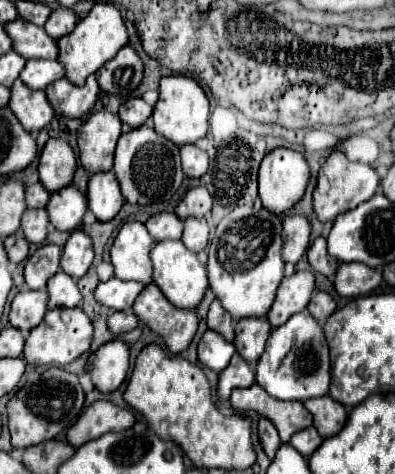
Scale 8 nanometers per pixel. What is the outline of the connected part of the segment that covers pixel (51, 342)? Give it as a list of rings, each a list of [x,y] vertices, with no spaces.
[[[54,308],[48,310],[44,320],[30,332],[24,344],[24,358],[32,366],[66,366],[80,354],[90,350],[92,324],[80,308]]]

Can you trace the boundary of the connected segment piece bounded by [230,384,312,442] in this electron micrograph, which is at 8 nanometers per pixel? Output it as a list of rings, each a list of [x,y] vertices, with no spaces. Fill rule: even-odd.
[[[252,384],[248,388],[236,388],[230,396],[230,404],[234,410],[240,412],[252,410],[268,418],[278,428],[282,442],[288,442],[292,434],[312,426],[312,416],[310,412],[306,412],[302,402],[284,402],[272,398],[258,384]]]

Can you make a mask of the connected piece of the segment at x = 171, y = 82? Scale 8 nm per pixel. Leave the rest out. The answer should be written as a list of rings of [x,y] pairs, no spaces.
[[[166,76],[160,80],[160,98],[154,106],[154,130],[178,146],[194,144],[208,132],[208,98],[198,82],[188,76]]]

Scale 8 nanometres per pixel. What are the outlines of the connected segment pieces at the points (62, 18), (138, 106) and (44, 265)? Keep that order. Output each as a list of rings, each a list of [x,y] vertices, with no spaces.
[[[58,8],[50,14],[50,20],[44,24],[44,30],[46,30],[46,34],[50,34],[50,38],[58,40],[58,38],[70,34],[74,30],[76,22],[78,22],[78,18],[70,8]]]
[[[130,98],[120,106],[120,120],[130,126],[130,128],[138,128],[142,126],[148,116],[152,114],[152,106],[148,106],[142,98]]]
[[[40,246],[24,266],[24,278],[30,290],[40,290],[46,286],[48,278],[60,270],[60,246]]]

